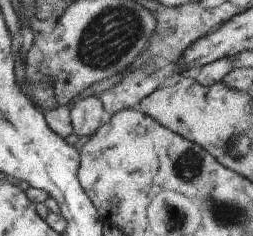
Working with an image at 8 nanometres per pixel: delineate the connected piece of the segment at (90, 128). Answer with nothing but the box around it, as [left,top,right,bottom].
[70,96,106,136]

